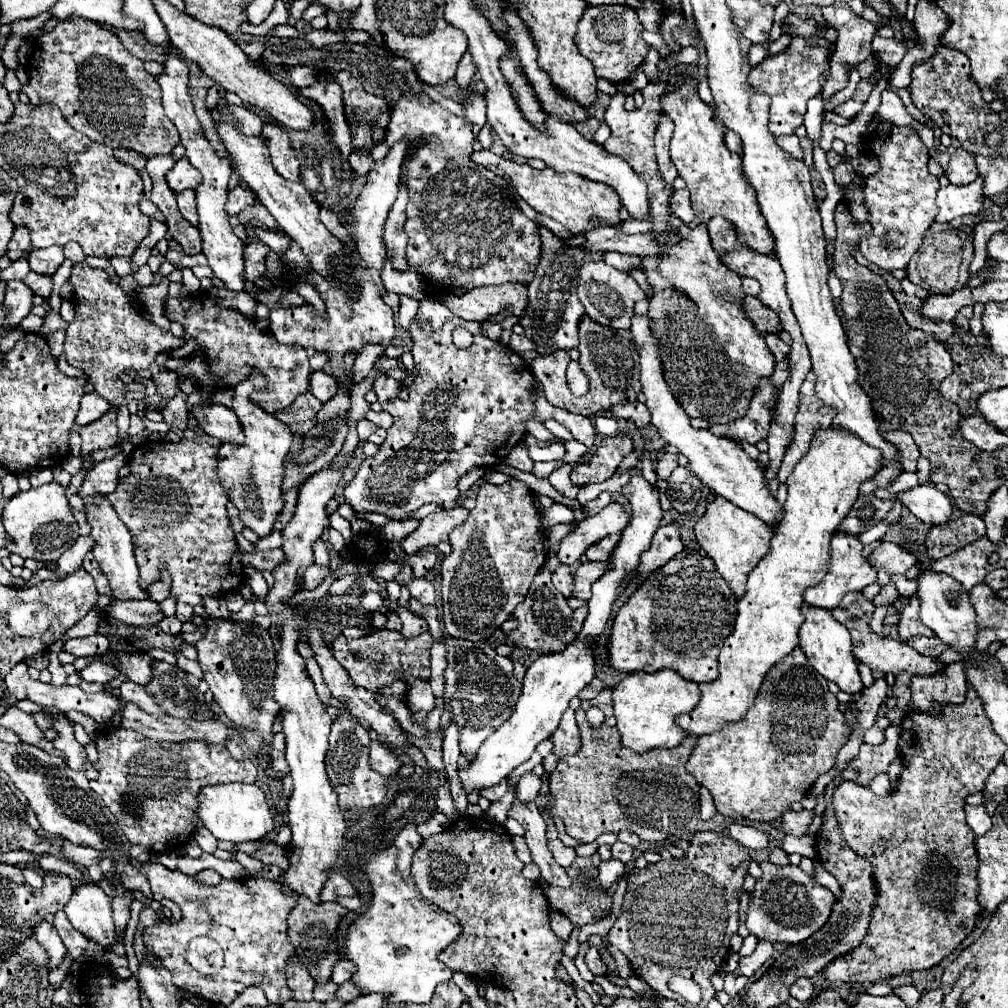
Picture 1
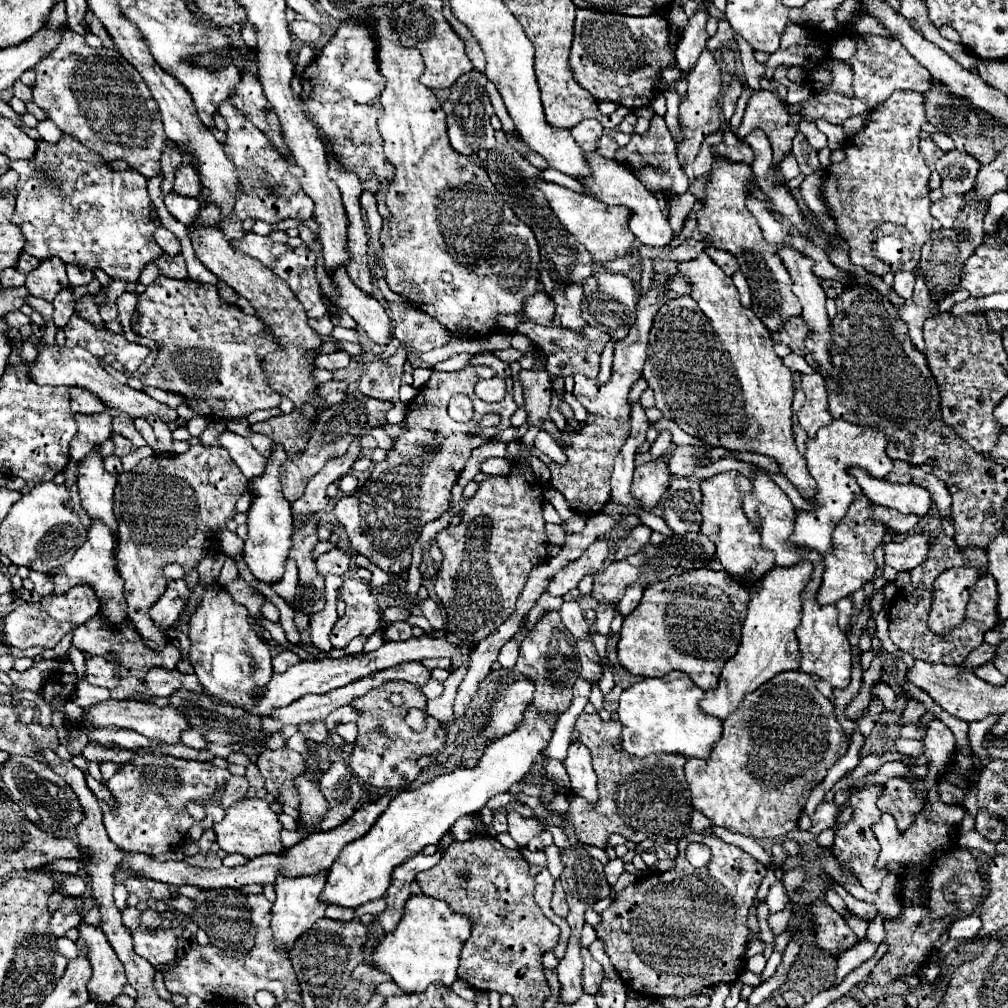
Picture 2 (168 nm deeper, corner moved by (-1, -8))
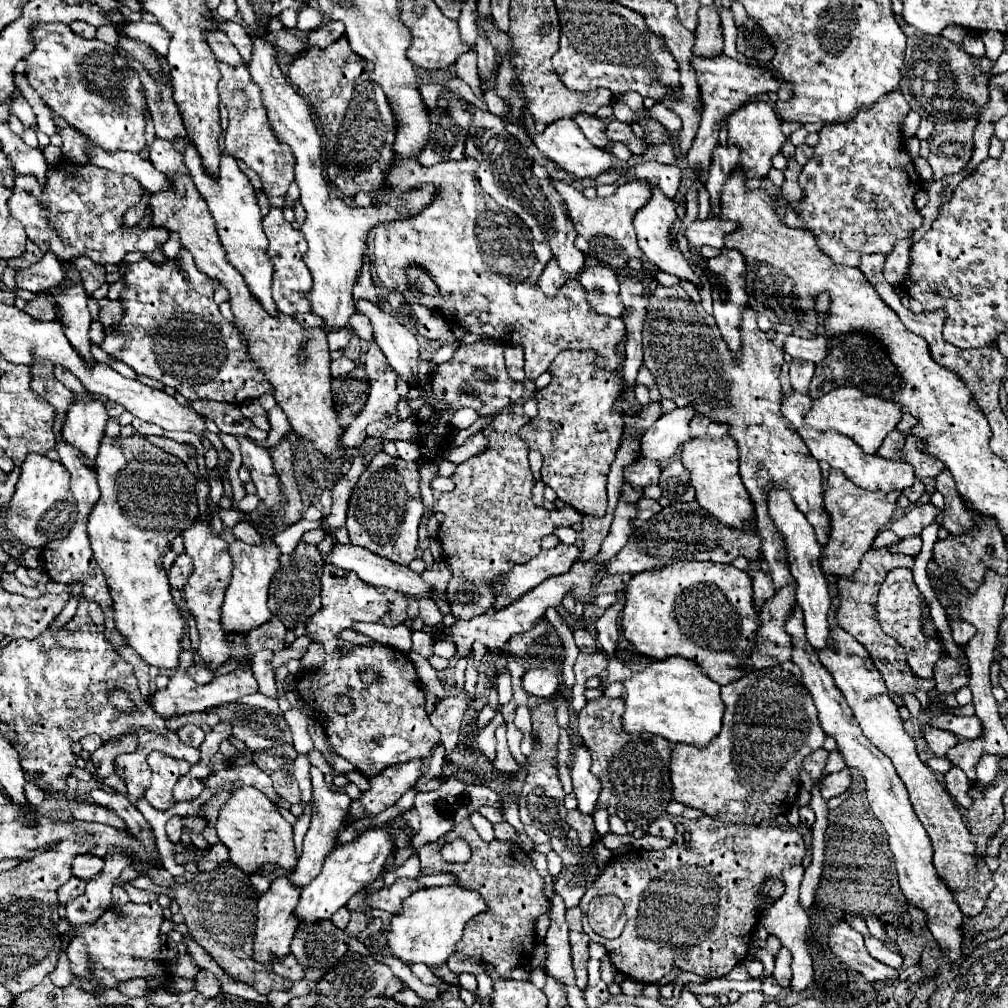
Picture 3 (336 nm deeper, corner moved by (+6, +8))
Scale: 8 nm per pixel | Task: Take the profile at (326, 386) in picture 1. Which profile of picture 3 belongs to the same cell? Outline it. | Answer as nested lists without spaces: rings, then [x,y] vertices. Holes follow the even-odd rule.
[[[339,358],[339,360],[333,360],[331,362],[331,374],[333,374],[333,378],[339,378],[339,376],[343,376],[343,374],[347,374],[351,368],[353,368],[355,364],[349,360],[349,358]]]

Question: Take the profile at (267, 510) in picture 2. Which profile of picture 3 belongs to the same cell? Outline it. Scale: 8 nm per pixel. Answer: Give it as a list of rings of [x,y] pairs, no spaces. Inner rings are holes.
[[[263,536],[263,546],[251,546],[243,540],[235,540],[229,544],[229,554],[233,558],[233,578],[225,592],[221,624],[229,634],[247,634],[253,628],[271,620],[271,612],[267,608],[267,592],[273,574],[279,564],[279,550],[269,536]]]

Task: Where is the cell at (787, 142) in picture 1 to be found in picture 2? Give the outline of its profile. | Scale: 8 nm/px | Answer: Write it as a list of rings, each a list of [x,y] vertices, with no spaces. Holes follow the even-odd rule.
[[[788,152],[788,154],[784,156],[784,160],[780,162],[780,170],[782,170],[782,174],[784,174],[788,180],[792,180],[792,178],[796,178],[796,176],[800,174],[800,166],[798,166],[798,162],[796,162],[796,158],[794,158],[794,152]]]

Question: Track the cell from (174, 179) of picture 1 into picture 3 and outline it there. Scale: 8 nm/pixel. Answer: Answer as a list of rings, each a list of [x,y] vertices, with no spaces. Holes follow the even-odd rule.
[[[155,138],[153,144],[149,146],[149,160],[153,162],[153,166],[163,172],[165,176],[177,176],[177,174],[185,174],[189,176],[183,160],[181,160],[181,152],[175,150],[173,142],[169,140],[161,140],[161,138]]]

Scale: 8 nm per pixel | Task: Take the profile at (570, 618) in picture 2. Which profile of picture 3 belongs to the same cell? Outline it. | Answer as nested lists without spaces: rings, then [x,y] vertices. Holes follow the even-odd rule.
[[[575,630],[573,636],[575,636],[575,644],[581,652],[597,652],[599,650],[597,642],[593,640],[593,636],[587,630]]]

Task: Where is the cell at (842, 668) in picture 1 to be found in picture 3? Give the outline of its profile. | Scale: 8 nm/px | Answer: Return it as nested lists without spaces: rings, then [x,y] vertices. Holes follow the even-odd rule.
[[[773,488],[773,494],[769,494],[769,514],[771,514],[779,534],[783,536],[787,550],[789,550],[789,566],[791,566],[791,574],[797,582],[797,604],[803,608],[803,614],[805,614],[807,640],[811,642],[813,648],[821,650],[827,646],[827,638],[829,638],[827,610],[831,606],[831,598],[827,592],[827,580],[821,572],[821,566],[817,564],[821,546],[817,544],[813,526],[807,522],[807,518],[801,512],[797,512],[797,506],[793,504],[793,500],[789,498],[787,492]]]

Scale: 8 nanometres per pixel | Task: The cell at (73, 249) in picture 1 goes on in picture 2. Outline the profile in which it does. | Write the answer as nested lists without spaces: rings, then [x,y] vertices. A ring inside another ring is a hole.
[[[66,264],[66,272],[68,272],[68,280],[72,286],[84,286],[94,278],[94,274],[90,270],[80,268],[78,264]]]

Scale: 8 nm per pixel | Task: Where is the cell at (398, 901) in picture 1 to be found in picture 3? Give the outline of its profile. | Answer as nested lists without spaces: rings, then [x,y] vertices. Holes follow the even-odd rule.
[[[457,884],[423,888],[405,900],[403,914],[393,916],[391,928],[385,936],[391,952],[403,962],[423,962],[427,966],[445,964],[455,952],[455,944],[461,940],[465,924],[483,912],[487,912],[487,904],[475,890],[465,890]]]

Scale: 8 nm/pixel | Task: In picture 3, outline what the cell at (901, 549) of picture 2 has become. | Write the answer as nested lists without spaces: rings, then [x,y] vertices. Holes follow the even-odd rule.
[[[927,502],[927,504],[919,504],[913,506],[911,510],[907,510],[899,520],[891,522],[889,528],[899,536],[899,538],[909,538],[909,536],[917,536],[923,526],[931,524],[935,520],[935,516],[939,514],[939,510]]]

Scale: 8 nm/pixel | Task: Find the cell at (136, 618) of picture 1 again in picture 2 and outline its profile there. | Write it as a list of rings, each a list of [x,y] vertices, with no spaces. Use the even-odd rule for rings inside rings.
[[[166,590],[160,600],[150,608],[150,618],[154,620],[156,628],[160,630],[168,630],[180,616],[180,612],[184,610],[184,600],[178,596],[178,592],[174,590]]]

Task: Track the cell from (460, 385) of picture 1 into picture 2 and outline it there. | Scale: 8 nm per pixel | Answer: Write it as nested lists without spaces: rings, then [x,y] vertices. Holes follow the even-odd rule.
[[[468,366],[458,372],[432,370],[430,380],[414,398],[418,402],[408,404],[404,432],[394,438],[392,448],[386,450],[386,460],[376,462],[370,478],[362,488],[356,490],[356,494],[344,496],[336,502],[336,518],[346,528],[354,550],[368,556],[378,568],[398,574],[410,566],[412,544],[416,542],[422,526],[436,520],[450,506],[450,490],[458,482],[470,452],[486,442],[492,442],[492,436],[496,436],[500,430],[510,428],[510,416],[516,410],[512,378],[506,378],[506,396],[496,404],[478,400],[474,394],[474,386],[482,378],[492,376],[494,372],[488,366]],[[454,394],[466,394],[474,404],[474,418],[466,424],[454,422],[448,416],[448,400]],[[490,412],[498,414],[500,422],[484,428],[474,440],[470,440],[468,434],[474,430],[474,424]]]

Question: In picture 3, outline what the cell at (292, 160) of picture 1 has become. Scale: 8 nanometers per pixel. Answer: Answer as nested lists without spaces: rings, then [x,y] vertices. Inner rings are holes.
[[[213,30],[209,32],[209,36],[205,36],[205,40],[209,40],[209,46],[213,50],[213,54],[217,56],[217,60],[229,64],[229,66],[239,66],[245,64],[243,58],[239,56],[237,48],[231,44],[231,40],[221,32],[221,30]]]

